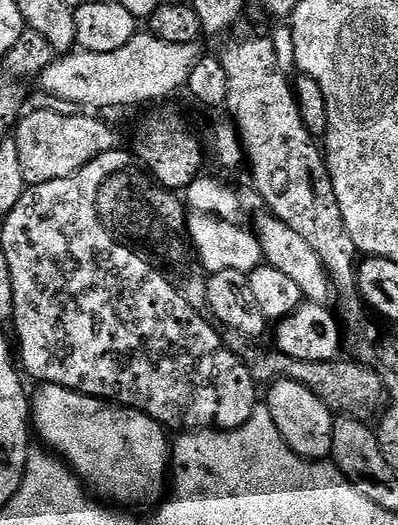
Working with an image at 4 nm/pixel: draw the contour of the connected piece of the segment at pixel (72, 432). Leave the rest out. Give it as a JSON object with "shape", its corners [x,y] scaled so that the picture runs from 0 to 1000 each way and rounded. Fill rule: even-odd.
{"shape":[[[106,731],[98,741],[95,756],[88,752],[80,762],[83,821],[106,829],[103,844],[163,876],[186,905],[239,947],[329,970],[367,968],[387,958],[394,962],[410,950],[407,935],[415,930],[420,935],[422,901],[432,891],[432,838],[417,832],[425,830],[420,817],[372,789],[317,777],[309,770],[279,770],[274,762],[214,754],[148,731]]]}

